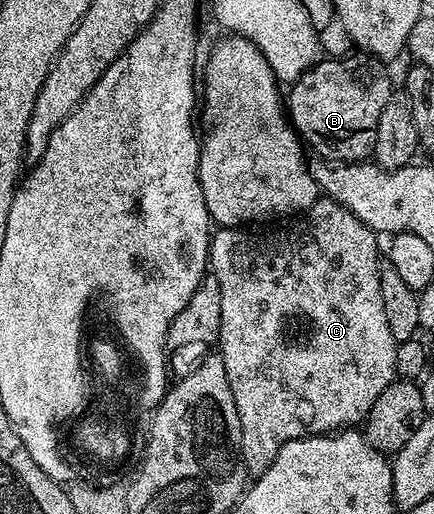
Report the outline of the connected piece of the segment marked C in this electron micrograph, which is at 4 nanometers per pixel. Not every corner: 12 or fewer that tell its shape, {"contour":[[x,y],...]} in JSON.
{"contour":[[218,227],[217,348],[258,477],[396,379],[373,229]]}

